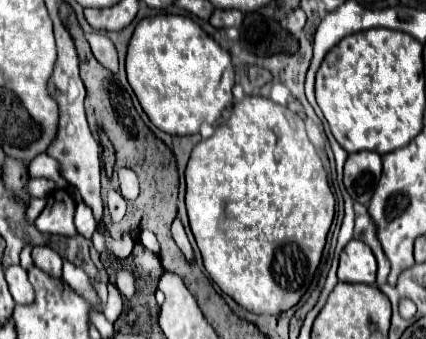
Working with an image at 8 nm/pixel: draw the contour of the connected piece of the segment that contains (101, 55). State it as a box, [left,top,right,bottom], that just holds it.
[87,33,119,73]

